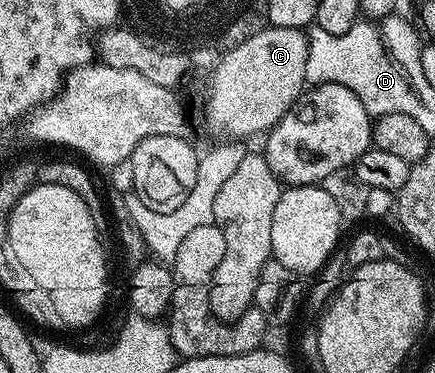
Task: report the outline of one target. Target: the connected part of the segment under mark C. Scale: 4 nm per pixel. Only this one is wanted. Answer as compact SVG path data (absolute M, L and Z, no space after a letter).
M267 25L243 43L236 44L218 58L206 82L206 126L214 140L247 140L253 134L265 135L274 129L290 106L307 89L304 64L308 64L307 31Z

